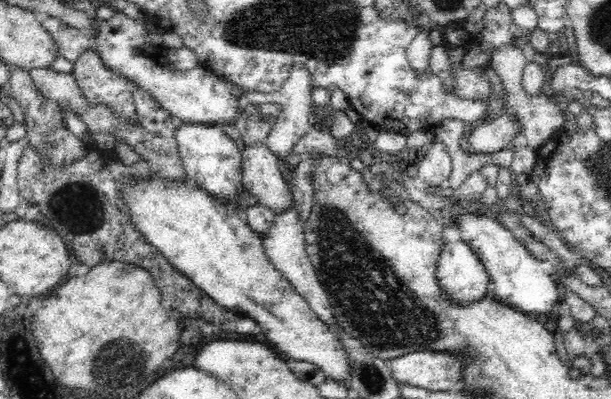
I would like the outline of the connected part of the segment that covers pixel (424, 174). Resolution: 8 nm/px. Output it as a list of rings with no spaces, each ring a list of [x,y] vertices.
[[[435,138],[418,166],[417,176],[429,187],[440,186],[450,180],[452,167],[450,152],[447,151],[444,142]]]

